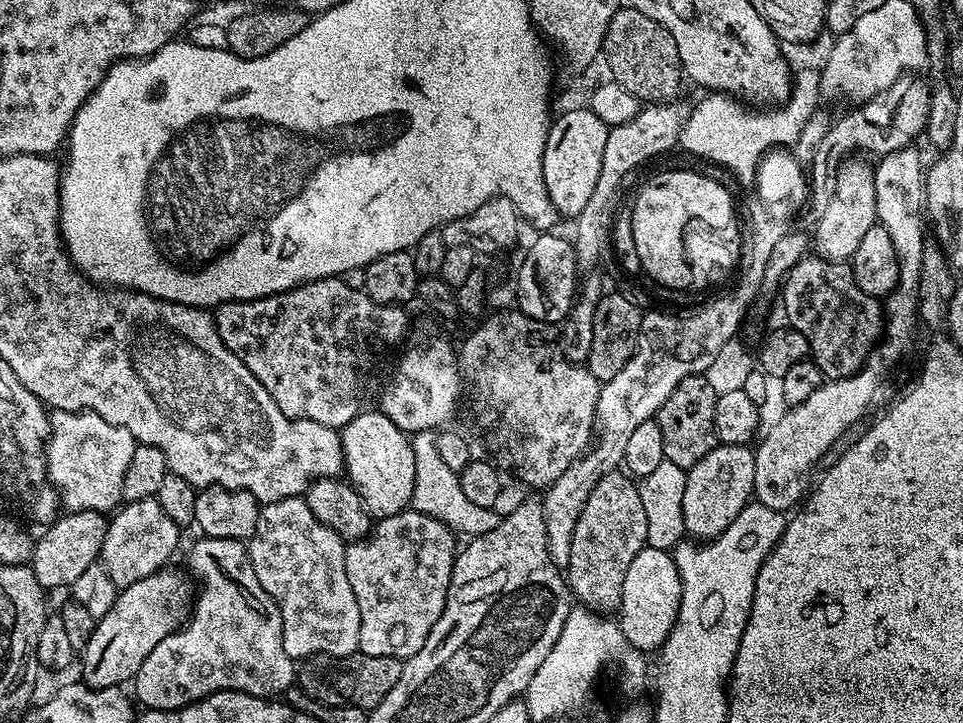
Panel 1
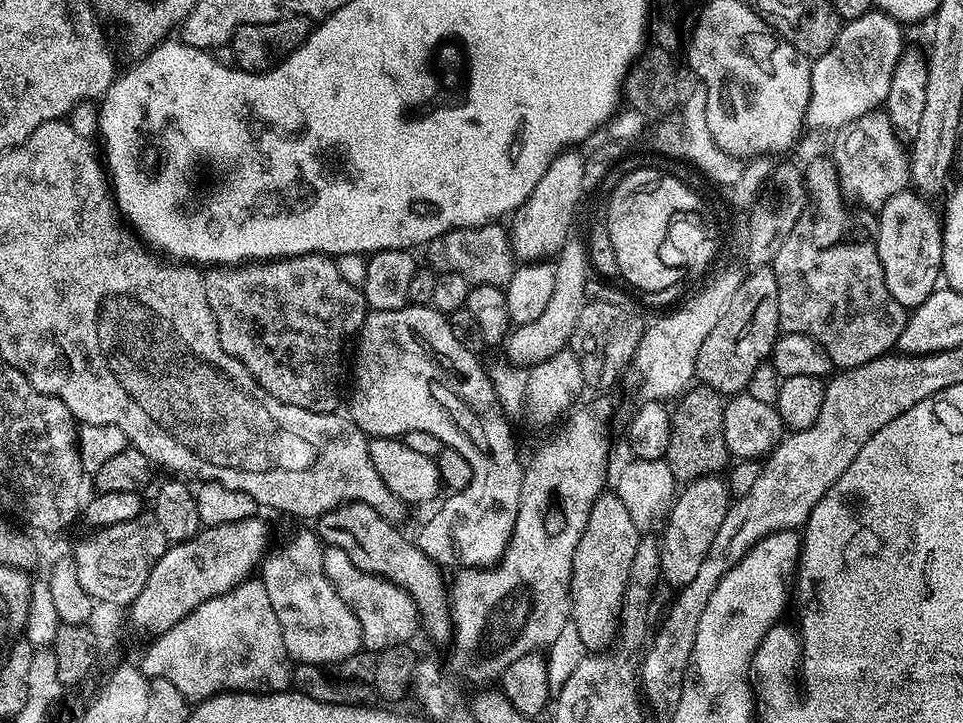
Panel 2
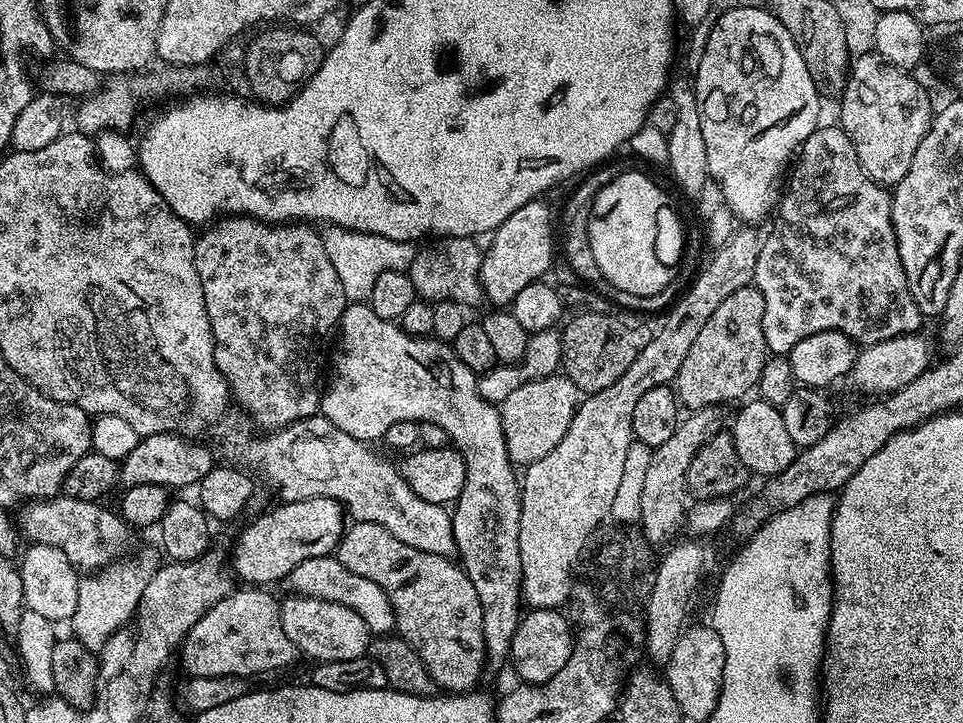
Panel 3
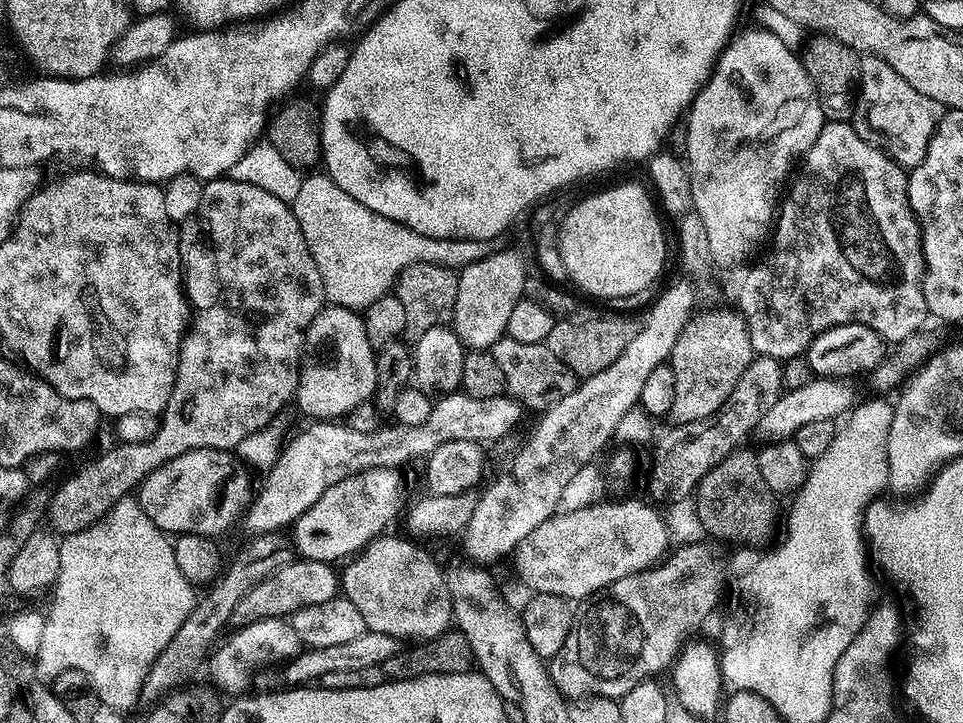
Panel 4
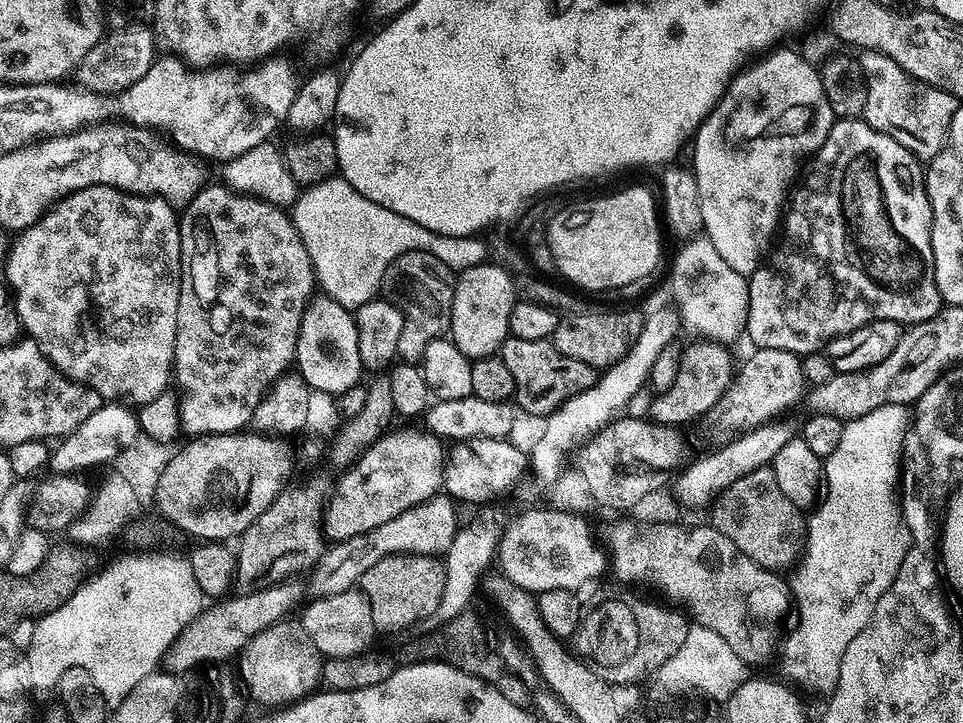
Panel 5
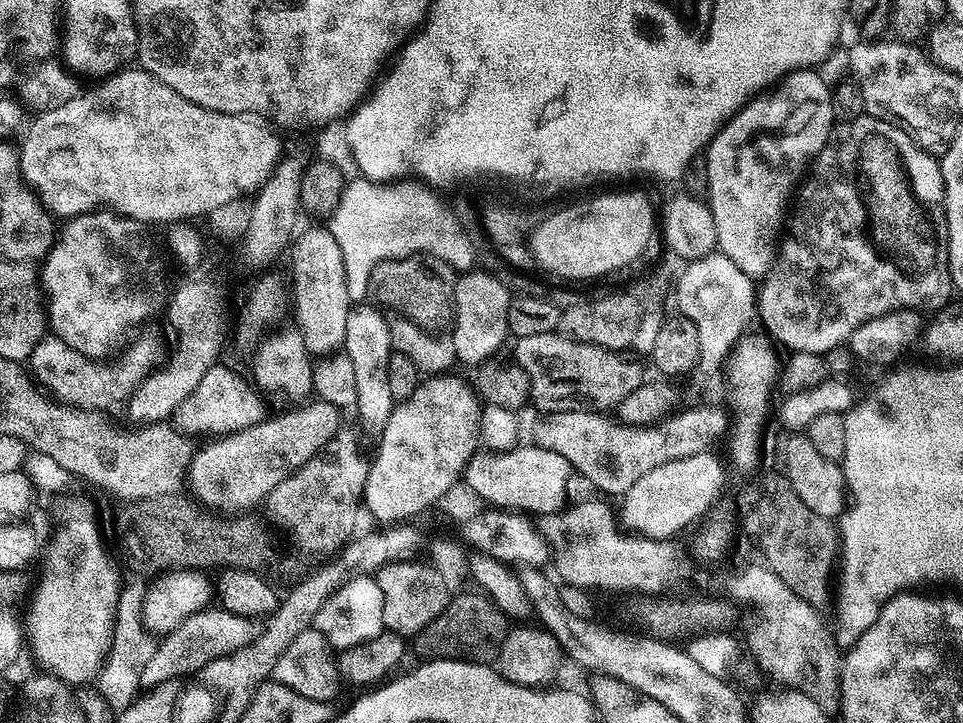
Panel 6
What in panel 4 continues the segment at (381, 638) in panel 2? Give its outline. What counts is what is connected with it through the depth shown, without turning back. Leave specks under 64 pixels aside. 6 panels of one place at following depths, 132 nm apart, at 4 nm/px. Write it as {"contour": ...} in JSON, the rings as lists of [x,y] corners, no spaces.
{"contour":[[[296,558],[291,562],[285,562],[282,567],[271,572],[265,580],[254,585],[240,599],[236,607],[235,619],[240,624],[249,624],[251,620],[275,616],[291,618],[295,612],[306,606],[318,606],[318,602],[330,602],[337,599],[342,587],[337,569],[332,568],[335,567],[327,560]]]}

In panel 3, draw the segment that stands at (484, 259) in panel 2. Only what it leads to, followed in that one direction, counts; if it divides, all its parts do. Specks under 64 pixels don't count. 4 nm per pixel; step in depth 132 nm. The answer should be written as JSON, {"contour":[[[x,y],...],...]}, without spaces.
{"contour":[[[441,236],[428,243],[432,244],[421,247],[407,268],[410,282],[414,282],[417,297],[433,302],[452,300],[455,304],[465,306],[483,301],[484,288],[480,285],[481,245],[476,245],[479,243],[470,236]]]}

